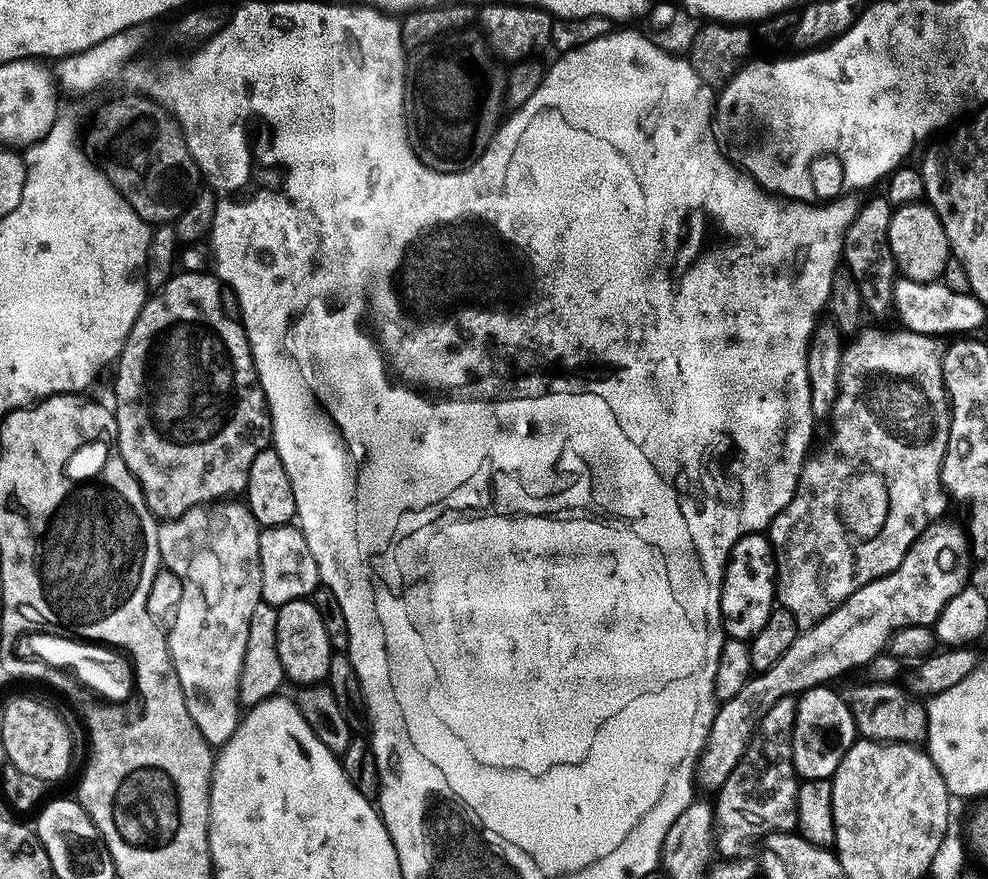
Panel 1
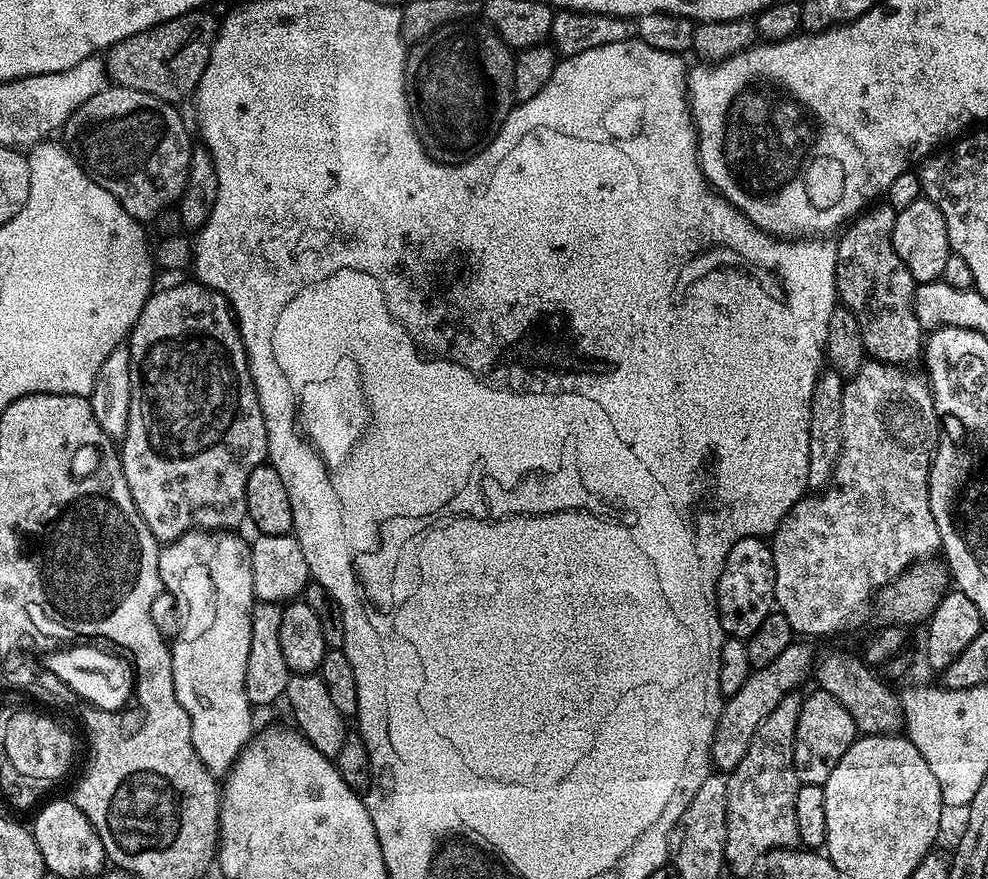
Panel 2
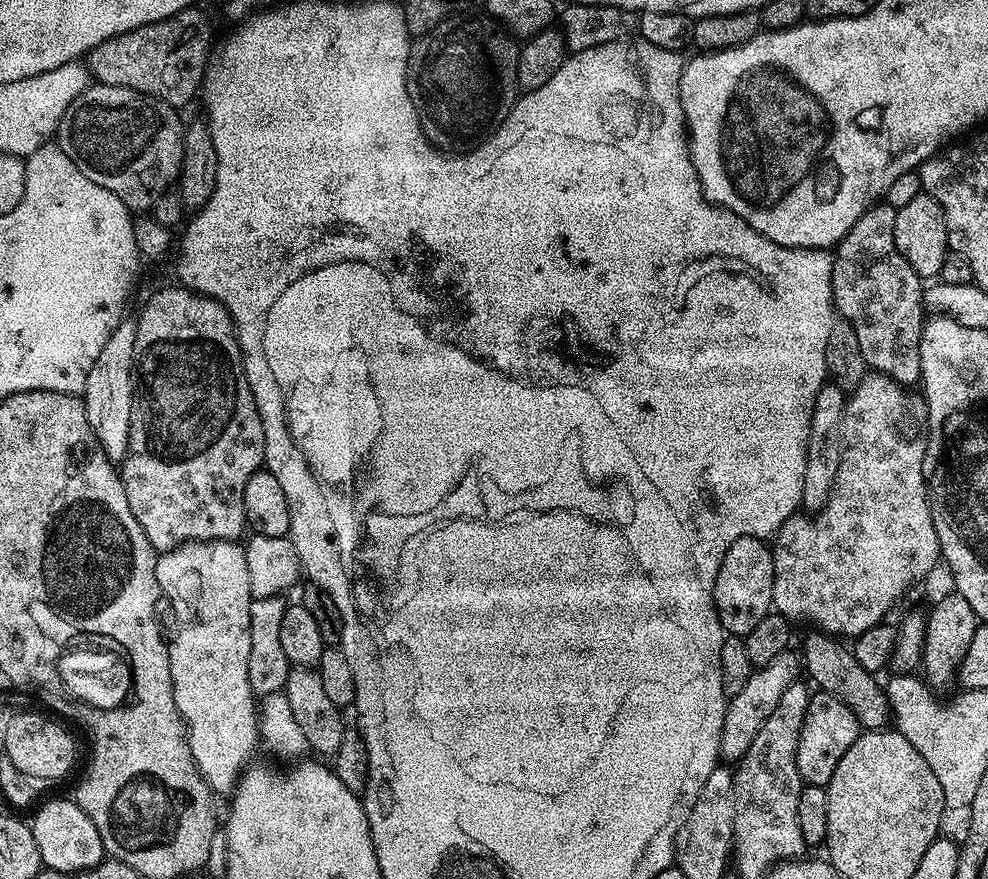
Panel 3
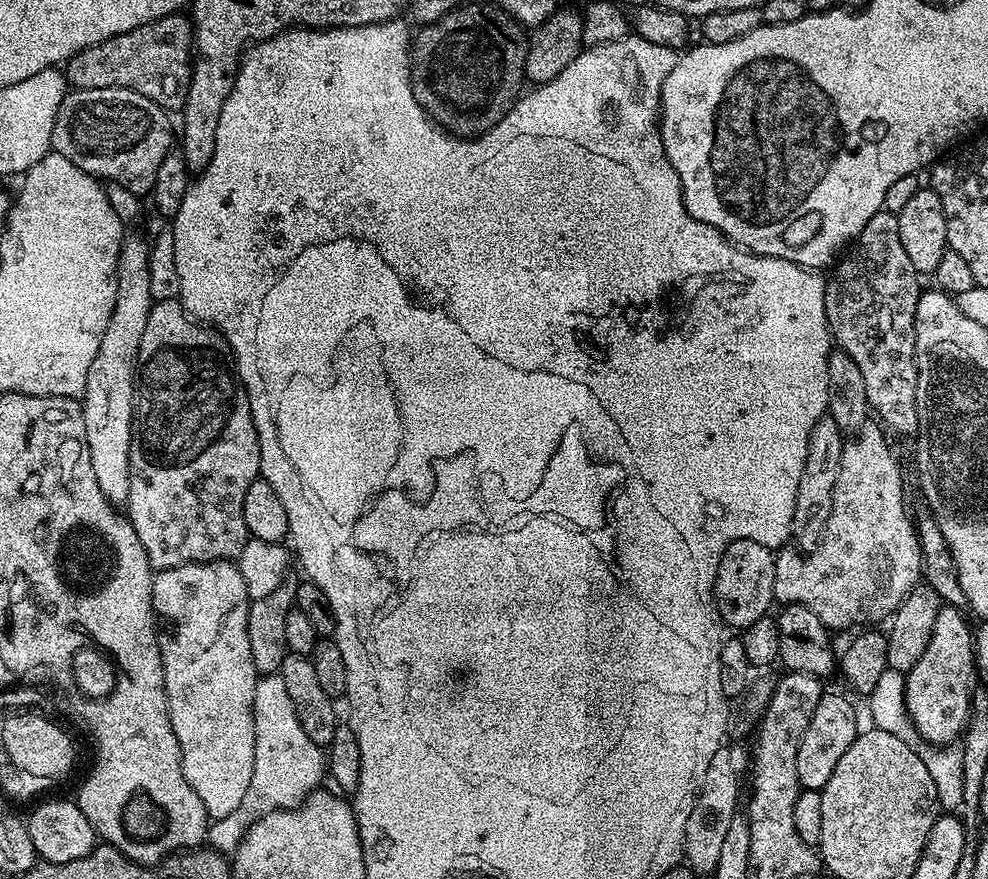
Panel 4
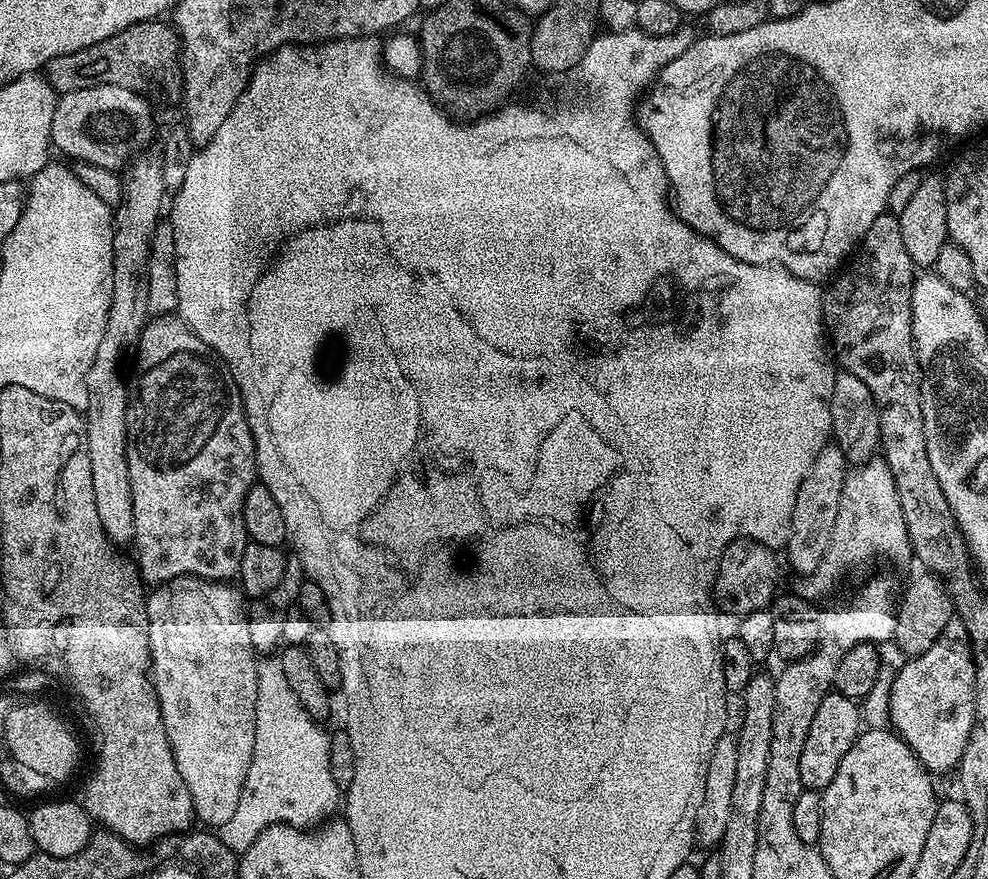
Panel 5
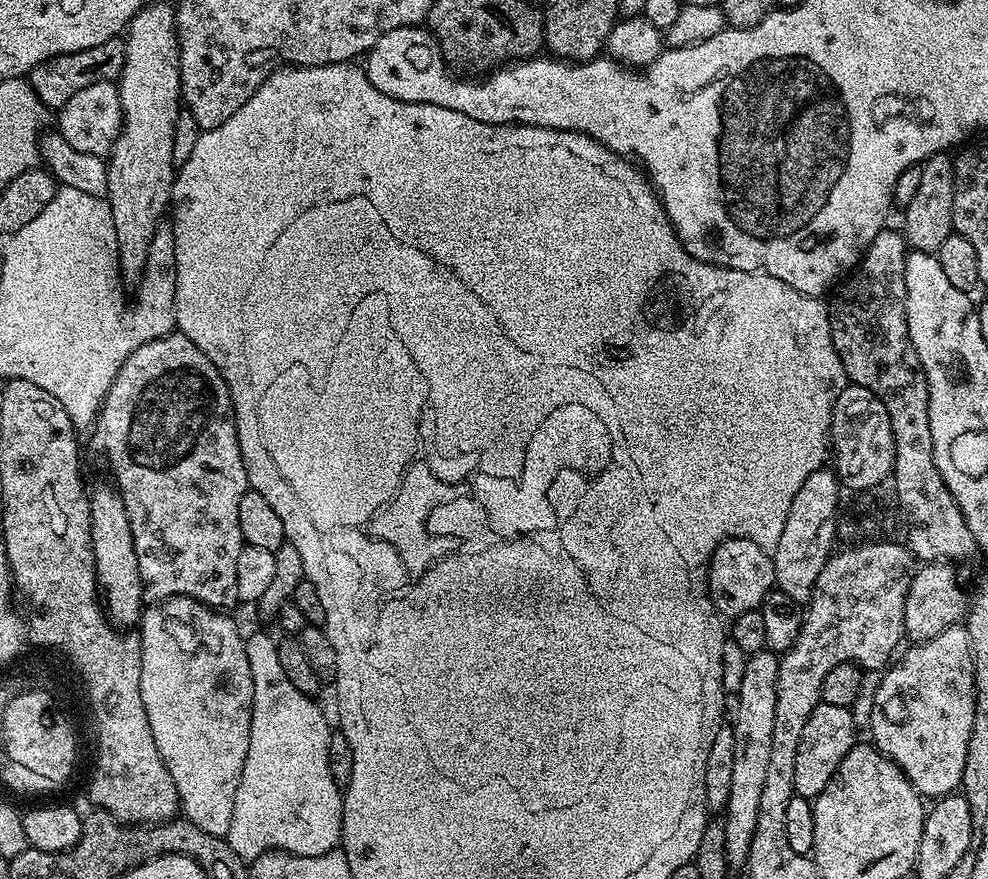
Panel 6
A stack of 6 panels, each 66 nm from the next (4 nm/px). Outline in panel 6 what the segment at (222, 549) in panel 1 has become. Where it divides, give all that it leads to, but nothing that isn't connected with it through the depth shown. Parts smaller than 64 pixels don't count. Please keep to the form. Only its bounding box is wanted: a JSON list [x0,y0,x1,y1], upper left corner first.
[138,596,254,837]

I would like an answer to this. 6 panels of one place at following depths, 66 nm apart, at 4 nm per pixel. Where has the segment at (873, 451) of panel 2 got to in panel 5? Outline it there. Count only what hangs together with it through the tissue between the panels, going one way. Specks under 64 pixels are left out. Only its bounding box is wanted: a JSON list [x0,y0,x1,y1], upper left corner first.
[803,458,913,598]

